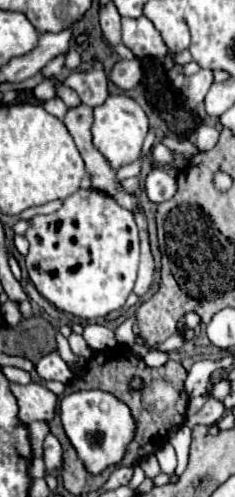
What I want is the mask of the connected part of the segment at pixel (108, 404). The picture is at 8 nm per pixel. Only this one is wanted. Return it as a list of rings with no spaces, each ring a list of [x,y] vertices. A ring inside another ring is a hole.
[[[78,391],[62,399],[60,417],[64,431],[90,473],[100,473],[124,457],[126,445],[134,439],[134,419],[130,409],[106,391]]]

